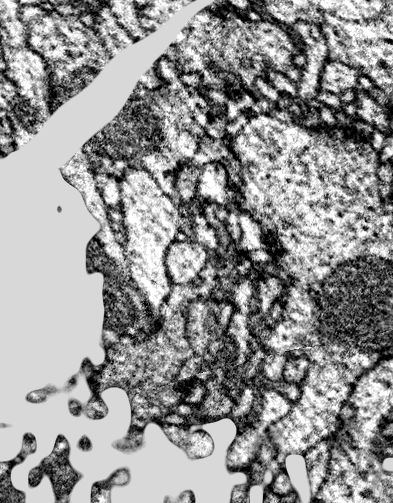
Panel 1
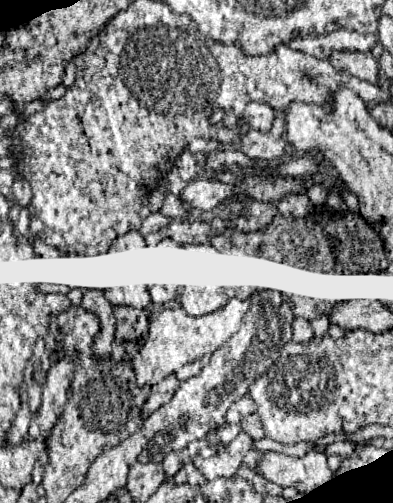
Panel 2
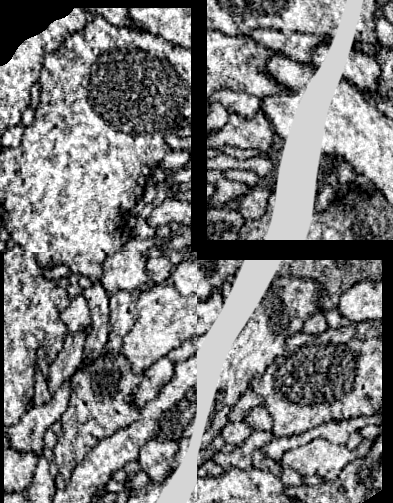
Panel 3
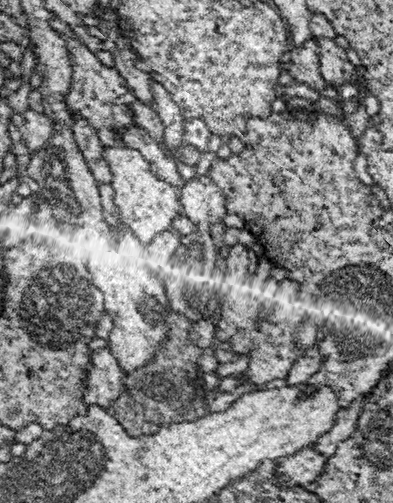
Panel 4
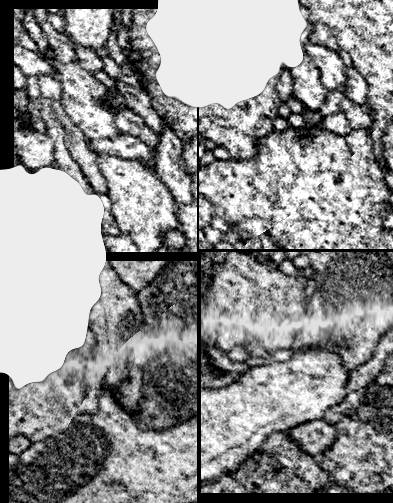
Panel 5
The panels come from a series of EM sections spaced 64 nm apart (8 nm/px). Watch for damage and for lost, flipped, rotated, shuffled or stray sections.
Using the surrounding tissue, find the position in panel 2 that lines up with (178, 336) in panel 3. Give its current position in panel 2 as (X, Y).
(183, 357)

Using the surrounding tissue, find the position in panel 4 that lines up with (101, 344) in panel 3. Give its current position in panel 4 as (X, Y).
(154, 135)

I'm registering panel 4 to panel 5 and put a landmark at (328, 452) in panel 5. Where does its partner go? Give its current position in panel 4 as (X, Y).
(325, 480)

